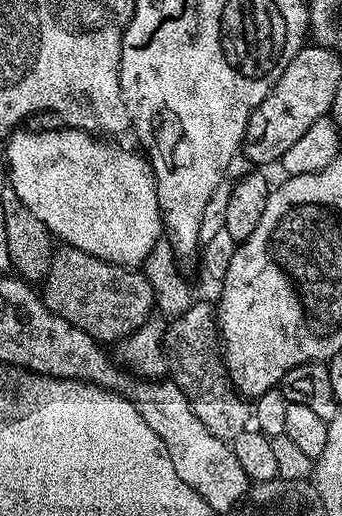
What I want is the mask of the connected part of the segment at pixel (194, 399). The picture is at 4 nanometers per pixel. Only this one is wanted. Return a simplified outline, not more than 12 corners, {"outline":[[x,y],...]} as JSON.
{"outline":[[213,302],[163,330],[167,376],[231,443],[254,413],[212,354]]}

